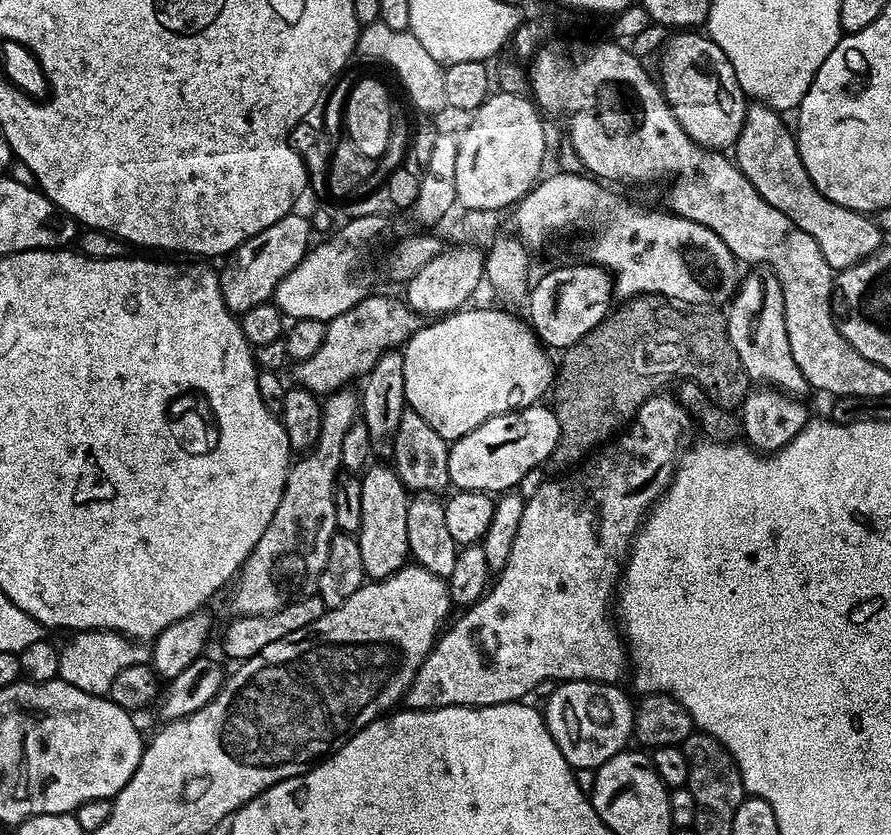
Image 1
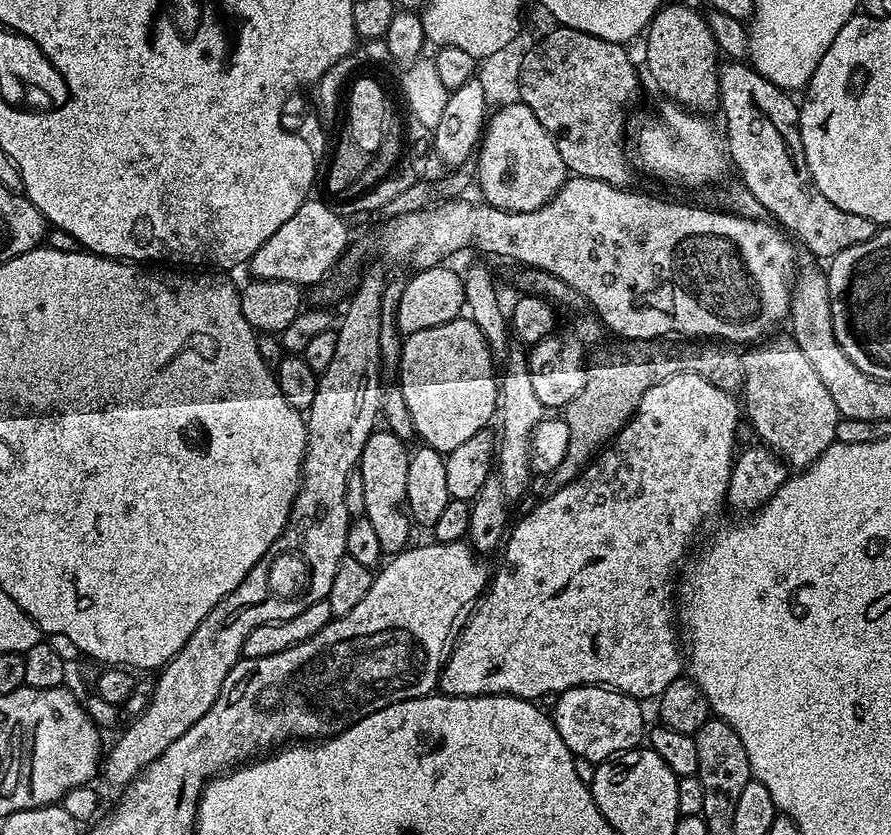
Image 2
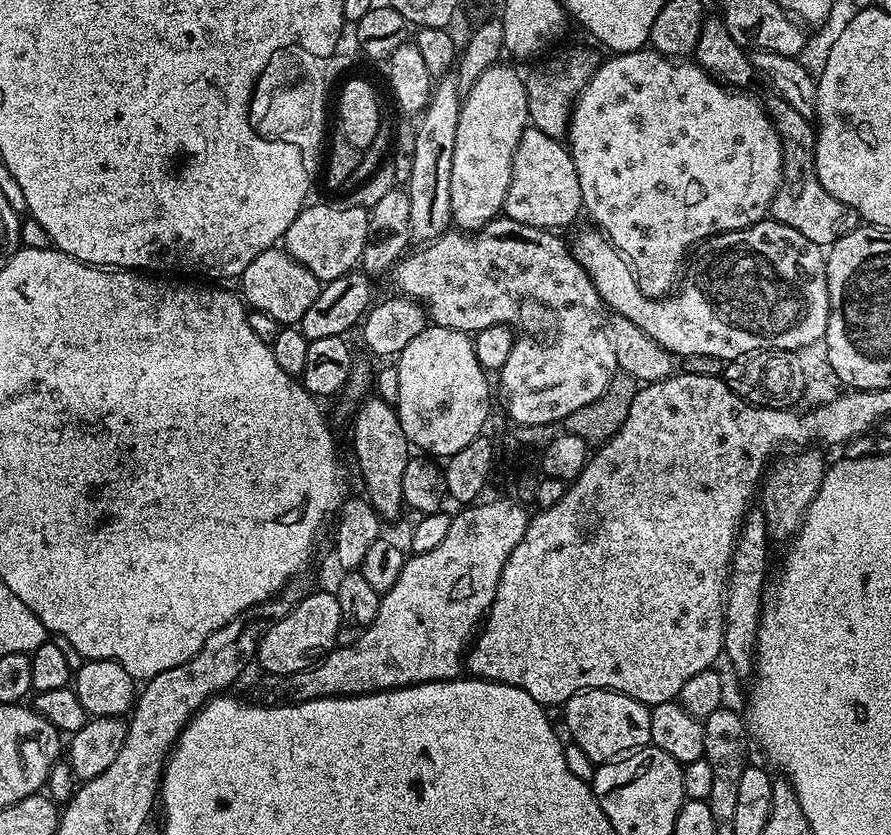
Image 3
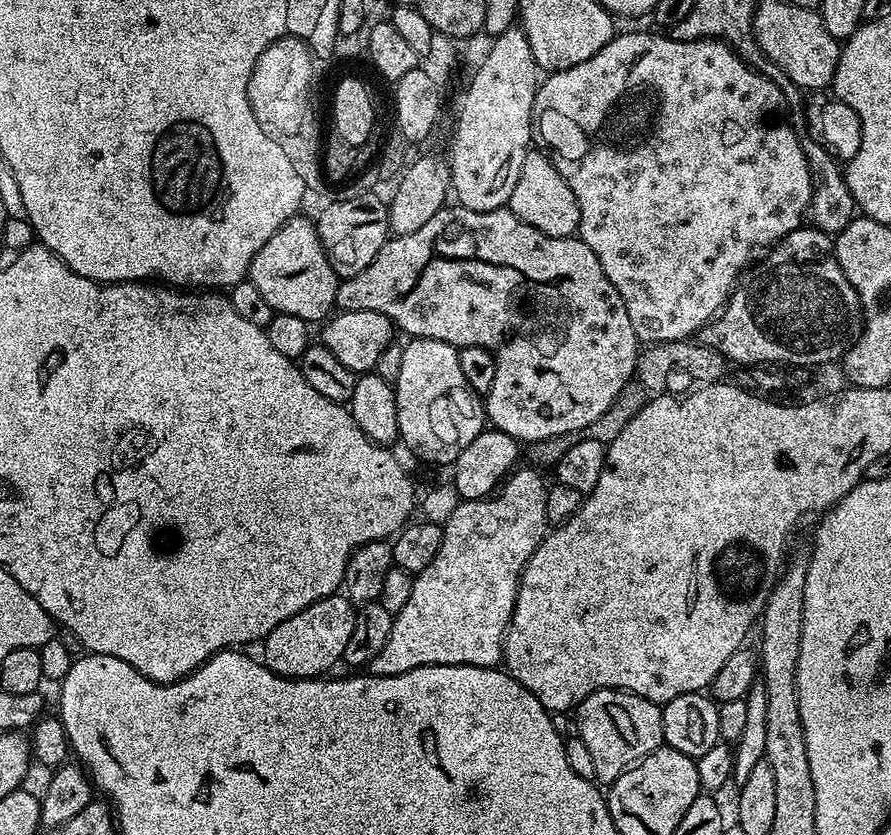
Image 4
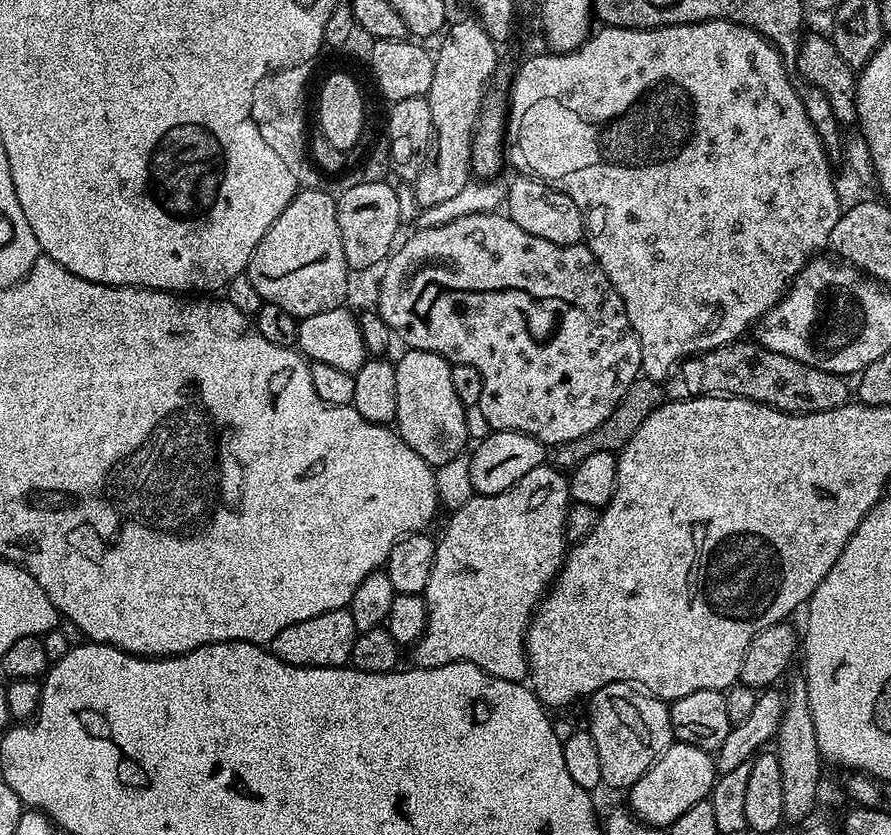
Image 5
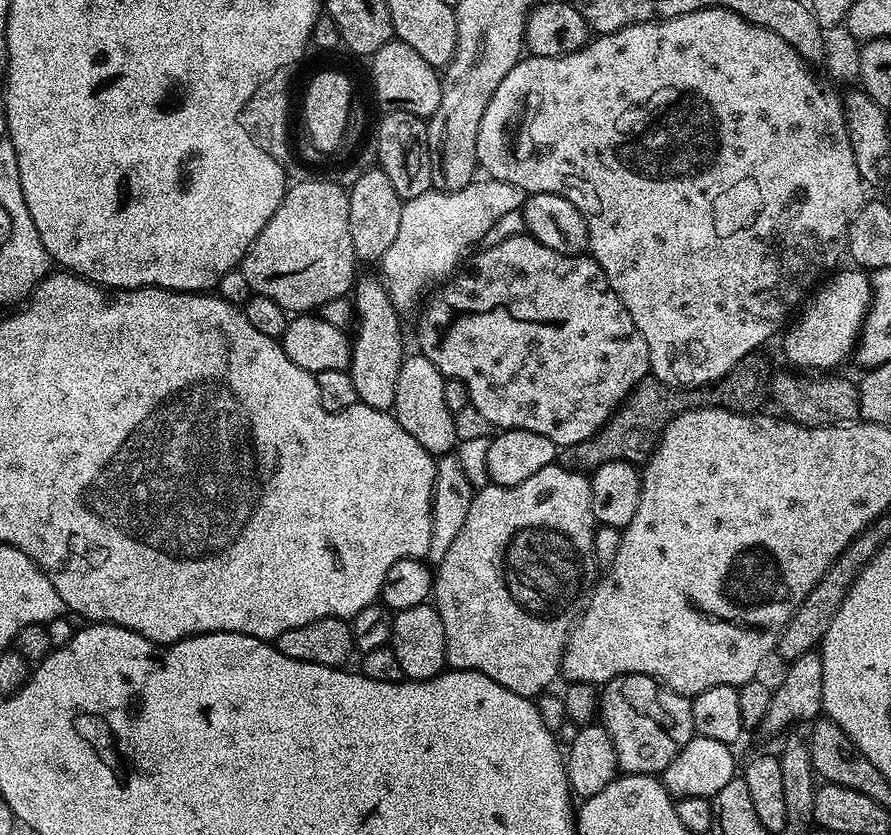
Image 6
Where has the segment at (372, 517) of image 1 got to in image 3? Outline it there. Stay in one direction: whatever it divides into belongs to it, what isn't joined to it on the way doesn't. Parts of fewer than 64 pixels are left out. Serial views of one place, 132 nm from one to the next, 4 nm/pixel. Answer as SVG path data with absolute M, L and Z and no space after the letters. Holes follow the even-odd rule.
M368 398L357 408L360 409L352 426L352 448L356 451L356 464L360 467L364 488L368 491L366 499L381 518L392 520L406 508L402 474L410 457L410 445L393 405L379 398Z

